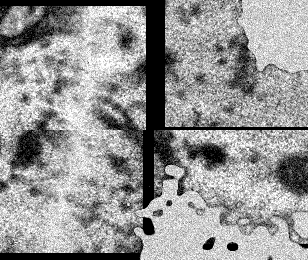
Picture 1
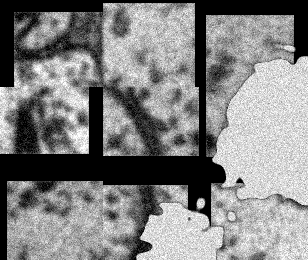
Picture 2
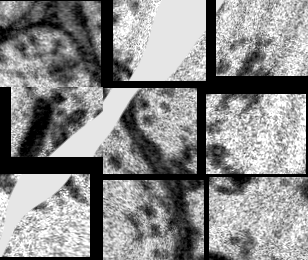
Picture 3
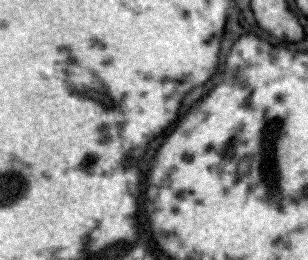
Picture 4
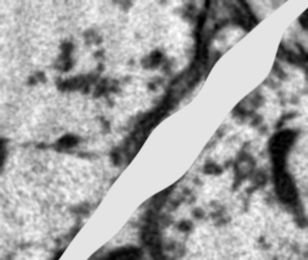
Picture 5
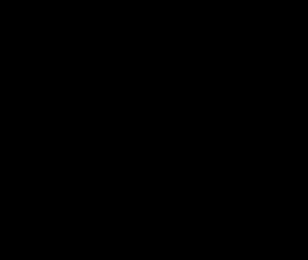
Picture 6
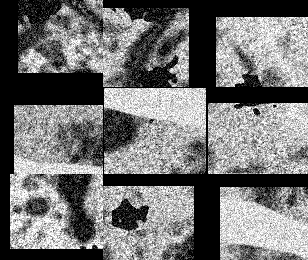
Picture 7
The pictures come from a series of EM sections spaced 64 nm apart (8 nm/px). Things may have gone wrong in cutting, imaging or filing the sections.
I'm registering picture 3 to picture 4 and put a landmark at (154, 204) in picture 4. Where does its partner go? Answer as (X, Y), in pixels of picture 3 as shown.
(171, 223)

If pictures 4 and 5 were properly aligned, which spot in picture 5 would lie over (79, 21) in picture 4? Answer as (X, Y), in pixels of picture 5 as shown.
(76, 15)

